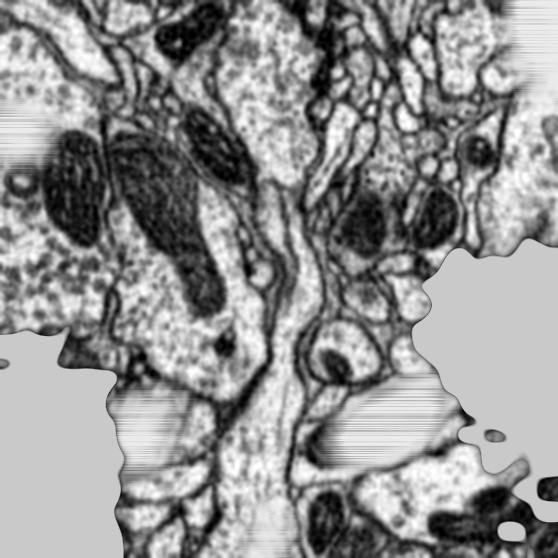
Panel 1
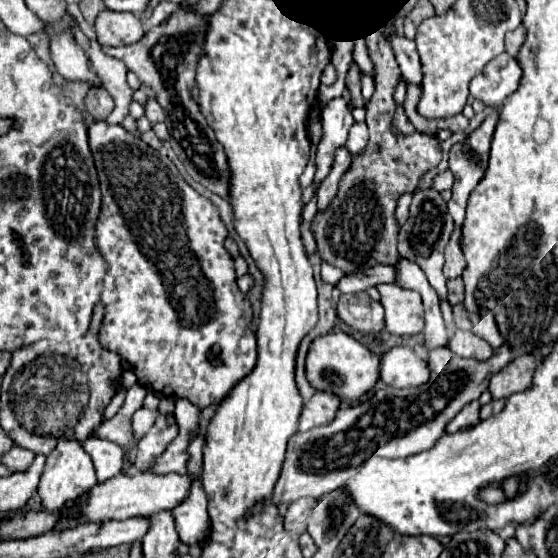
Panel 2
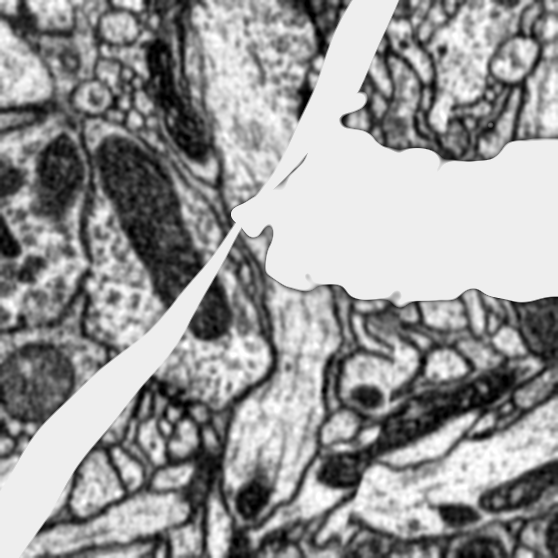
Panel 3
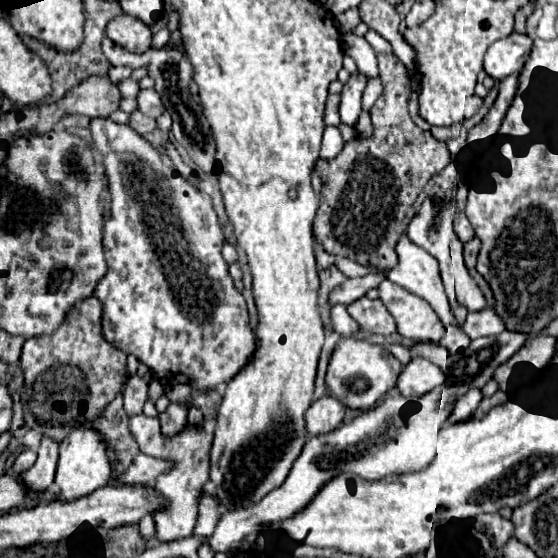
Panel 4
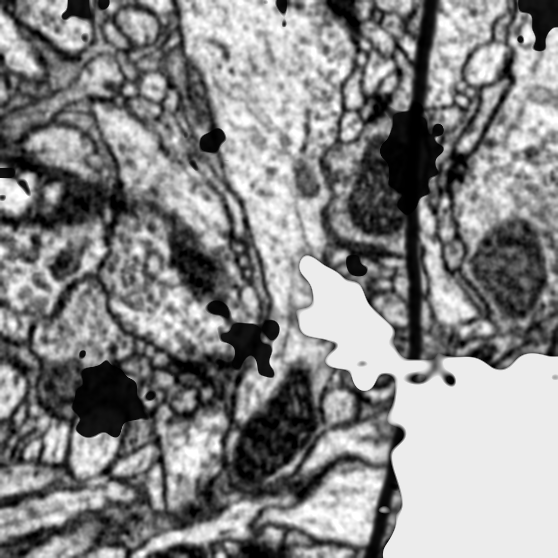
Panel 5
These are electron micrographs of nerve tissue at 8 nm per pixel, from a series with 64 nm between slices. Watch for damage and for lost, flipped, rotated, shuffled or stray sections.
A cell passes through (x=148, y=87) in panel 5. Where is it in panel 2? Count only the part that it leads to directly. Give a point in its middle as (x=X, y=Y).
(x=155, y=114)

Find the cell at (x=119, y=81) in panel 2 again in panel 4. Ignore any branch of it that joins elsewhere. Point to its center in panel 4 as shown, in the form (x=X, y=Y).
(x=117, y=74)

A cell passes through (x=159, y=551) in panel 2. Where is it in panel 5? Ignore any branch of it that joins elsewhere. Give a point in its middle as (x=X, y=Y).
(x=193, y=446)

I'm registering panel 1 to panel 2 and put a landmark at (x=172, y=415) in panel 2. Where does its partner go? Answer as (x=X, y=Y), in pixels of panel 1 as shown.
(x=182, y=405)

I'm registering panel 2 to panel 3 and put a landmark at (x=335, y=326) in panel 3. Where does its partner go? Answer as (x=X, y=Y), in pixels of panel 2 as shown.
(x=312, y=312)

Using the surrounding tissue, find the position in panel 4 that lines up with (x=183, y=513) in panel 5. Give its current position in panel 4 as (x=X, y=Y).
(x=176, y=524)

